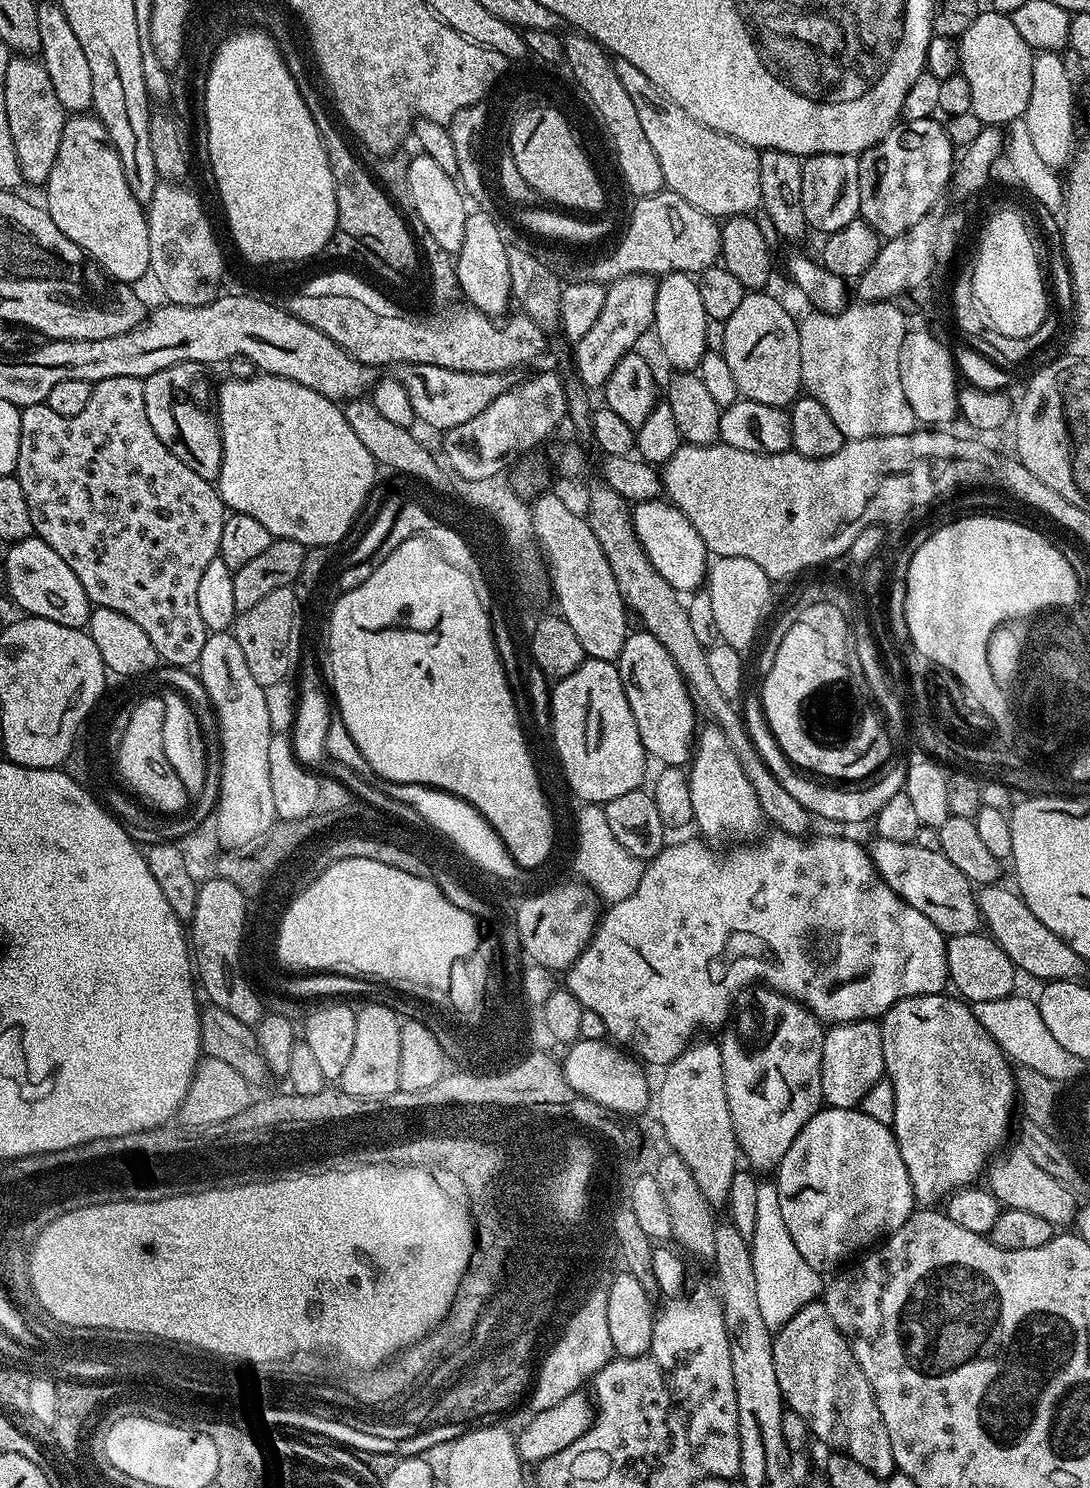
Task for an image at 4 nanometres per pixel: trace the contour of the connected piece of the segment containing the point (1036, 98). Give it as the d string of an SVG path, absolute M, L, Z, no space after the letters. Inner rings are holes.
M1054 50L1039 51L1032 60L1030 100L1023 120L1031 135L1033 150L1051 170L1063 169L1071 160L1074 142L1074 90L1068 70Z

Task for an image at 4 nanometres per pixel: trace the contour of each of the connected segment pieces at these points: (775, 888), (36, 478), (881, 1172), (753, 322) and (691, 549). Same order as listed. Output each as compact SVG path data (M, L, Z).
M779 830L773 831L773 836L765 835L759 842L753 843L751 846L740 846L737 852L732 852L729 856L719 856L715 852L715 847L709 846L703 839L695 838L696 840L684 840L681 844L669 843L660 851L652 860L647 861L646 867L641 871L640 881L634 890L634 894L630 894L624 900L617 900L611 905L612 908L608 913L601 915L598 920L598 927L592 934L591 940L580 952L580 956L566 970L566 987L570 994L574 994L574 998L578 998L578 1002L584 1010L592 1010L594 1014L598 1014L598 1018L602 1018L602 1022L606 1026L608 1036L611 1037L617 1045L623 1046L625 1049L631 1050L641 1061L647 1062L649 1060L652 1064L660 1064L659 1066L667 1066L672 1063L672 1060L683 1048L688 1047L690 1041L693 1039L695 1030L699 1024L720 1024L724 1020L724 1015L728 1012L728 1006L732 1002L732 995L736 992L736 987L740 983L748 984L751 980L765 980L768 984L773 984L777 993L783 994L791 999L800 1001L804 1007L808 1008L816 1019L823 1022L825 1025L831 1026L833 1024L848 1024L853 1020L871 1020L879 1018L884 1015L885 1010L893 1004L896 1000L901 1000L907 996L935 996L943 993L949 987L950 981L948 979L948 963L946 962L946 937L943 932L938 930L938 926L934 926L934 922L930 922L930 918L926 918L926 914L918 914L918 910L914 910L914 906L910 906L898 894L894 894L894 890L890 890L890 886L878 874L878 870L872 864L872 857L869 849L864 848L860 844L855 844L852 840L847 840L844 836L816 836L813 840L805 838L804 836L792 836L789 833L781 832Z
M131 376L130 378L106 378L95 381L90 394L90 402L86 402L86 410L82 410L82 414L73 416L54 414L54 410L50 410L47 402L27 405L21 411L20 425L22 434L14 475L21 483L22 491L26 496L33 533L39 536L42 542L46 542L46 546L50 546L50 550L54 550L54 554L58 554L58 558L62 558L62 562L70 566L70 570L74 570L78 582L82 582L82 590L86 590L88 599L95 607L118 610L118 614L130 618L130 622L138 622L138 626L146 630L150 642L154 642L156 655L165 665L178 668L195 665L202 654L202 646L206 646L210 635L208 628L202 622L202 614L198 610L198 585L202 582L202 574L206 566L210 566L210 562L217 560L220 555L226 509L217 485L213 481L194 474L194 470L190 470L186 462L182 462L168 445L163 444L158 434L154 434L154 426L150 426L150 418L146 418L143 379L139 376Z
M821 1107L810 1118L810 1122L802 1126L790 1150L786 1150L780 1159L774 1175L778 1206L782 1206L786 1230L790 1230L794 1246L798 1246L798 1254L802 1254L802 1258L806 1258L806 1262L810 1262L810 1266L817 1270L832 1268L840 1263L843 1265L843 1260L851 1252L859 1253L883 1241L898 1231L914 1211L910 1174L906 1170L906 1162L902 1162L896 1135L887 1123L875 1121L859 1107Z
M749 291L738 310L723 321L726 366L734 374L740 396L766 406L787 409L801 395L804 379L800 365L800 330L797 321L767 291Z
M644 498L631 509L632 529L644 547L649 562L677 593L692 594L705 583L710 567L710 553L698 530L683 510L664 498Z

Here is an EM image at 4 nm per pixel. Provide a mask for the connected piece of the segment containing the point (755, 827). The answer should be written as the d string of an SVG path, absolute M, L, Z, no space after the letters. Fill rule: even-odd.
M708 723L699 729L694 740L690 767L686 773L690 805L693 807L692 819L695 826L700 827L699 835L705 841L752 842L761 835L760 827L766 824L765 814L749 779L746 778L745 771L742 770L741 763L738 762L733 745L727 741L722 730L717 731Z

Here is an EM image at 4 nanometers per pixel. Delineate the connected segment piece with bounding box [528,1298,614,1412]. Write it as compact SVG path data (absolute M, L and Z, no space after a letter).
M594 1298L580 1302L580 1306L576 1306L576 1313L565 1319L566 1324L558 1340L547 1352L541 1366L539 1363L528 1396L532 1412L548 1410L579 1391L582 1382L585 1383L611 1359L614 1351L606 1322L606 1304L592 1300Z

